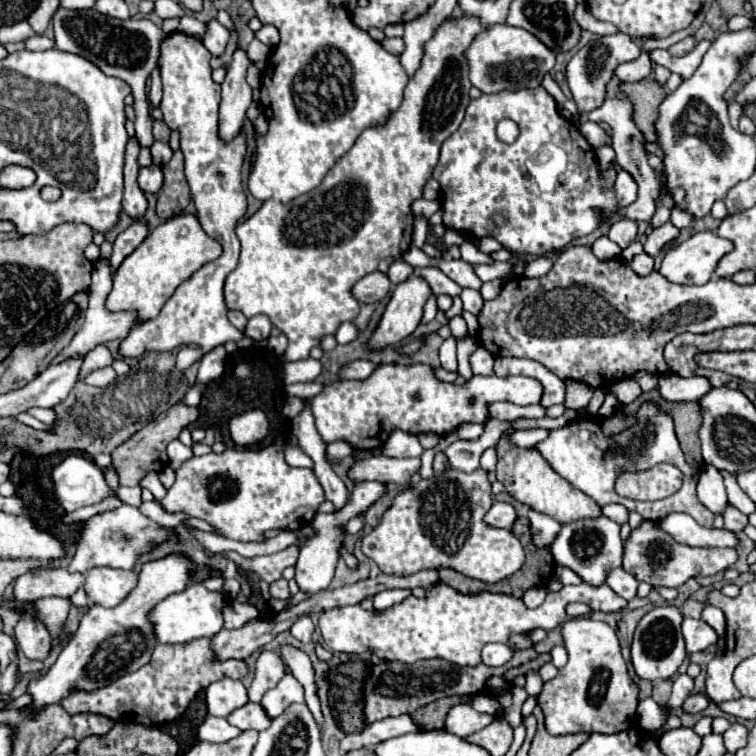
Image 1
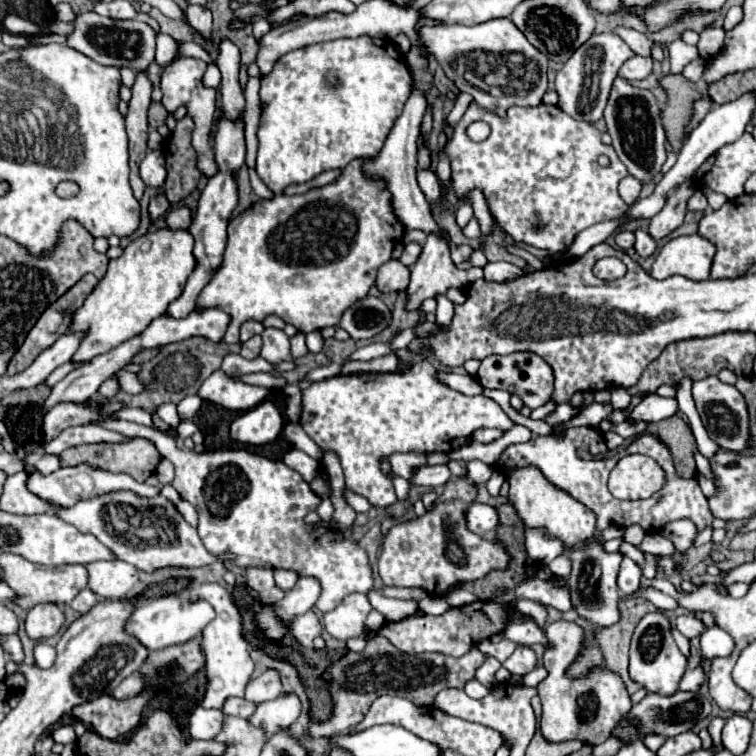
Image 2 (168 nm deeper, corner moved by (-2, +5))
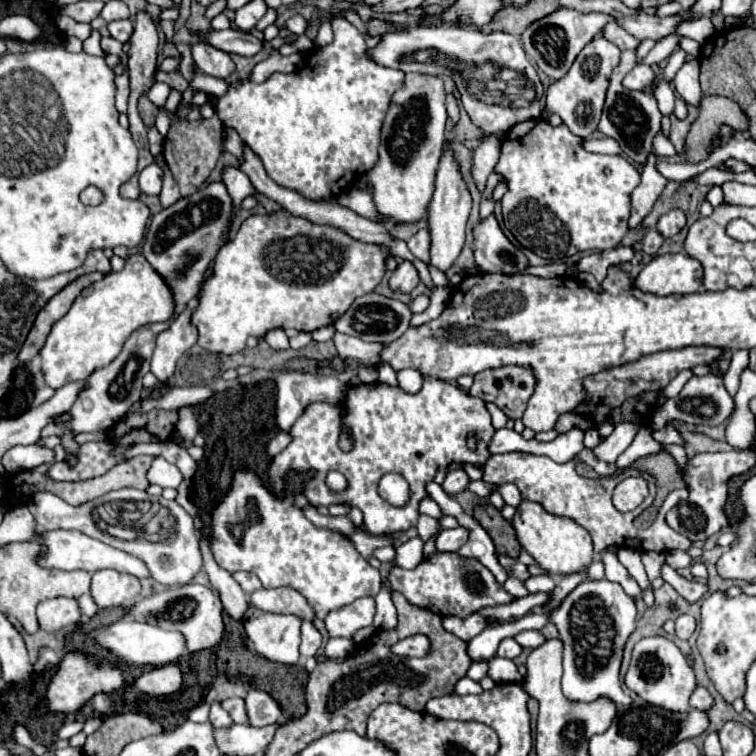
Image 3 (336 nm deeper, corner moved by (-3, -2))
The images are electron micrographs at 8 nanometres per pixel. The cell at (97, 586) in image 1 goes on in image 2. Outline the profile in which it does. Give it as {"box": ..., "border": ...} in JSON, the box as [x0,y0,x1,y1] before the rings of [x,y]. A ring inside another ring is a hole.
{"box":[86,560,138,600],"border":[[[100,560],[86,564],[90,590],[106,600],[124,598],[138,586],[138,570],[122,560]]]}

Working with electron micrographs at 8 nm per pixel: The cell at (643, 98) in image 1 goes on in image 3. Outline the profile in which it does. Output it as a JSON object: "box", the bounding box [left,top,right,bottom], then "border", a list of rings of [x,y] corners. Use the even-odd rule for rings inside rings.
{"box":[685,97,749,163],"border":[[[703,97],[699,117],[691,125],[685,157],[689,163],[705,161],[713,151],[713,141],[719,137],[721,123],[733,127],[733,131],[747,131],[749,119],[743,109],[727,97]]]}

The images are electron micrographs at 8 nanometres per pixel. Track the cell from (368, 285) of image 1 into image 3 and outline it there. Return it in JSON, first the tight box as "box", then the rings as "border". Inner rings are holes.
{"box":[389,261,421,293],"border":[[[403,261],[391,275],[389,285],[393,291],[401,291],[401,293],[411,293],[417,285],[421,283],[419,273],[415,269],[415,265],[411,261]]]}

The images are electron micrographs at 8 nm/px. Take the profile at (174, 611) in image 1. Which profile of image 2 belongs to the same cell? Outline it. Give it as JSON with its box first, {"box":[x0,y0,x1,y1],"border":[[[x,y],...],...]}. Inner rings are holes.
{"box":[126,594,214,650],"border":[[[166,594],[138,602],[134,614],[126,624],[126,630],[134,634],[148,650],[162,650],[196,638],[198,632],[210,624],[210,620],[214,620],[214,608],[210,608],[206,600],[190,600],[182,594]]]}

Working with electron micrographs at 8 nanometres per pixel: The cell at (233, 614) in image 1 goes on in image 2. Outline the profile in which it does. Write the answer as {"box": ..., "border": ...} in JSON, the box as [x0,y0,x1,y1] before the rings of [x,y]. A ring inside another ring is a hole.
{"box":[186,584,254,708],"border":[[[194,584],[194,586],[188,586],[186,592],[188,592],[188,598],[208,600],[216,610],[216,618],[202,630],[204,654],[206,654],[206,676],[208,676],[208,688],[206,688],[202,706],[222,708],[230,696],[240,696],[240,698],[244,696],[246,684],[254,670],[254,662],[248,654],[248,642],[244,640],[244,634],[242,634],[242,616],[232,594],[220,584]]]}

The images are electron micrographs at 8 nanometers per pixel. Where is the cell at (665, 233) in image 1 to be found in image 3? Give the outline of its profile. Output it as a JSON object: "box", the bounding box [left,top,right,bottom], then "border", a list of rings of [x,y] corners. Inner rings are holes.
{"box":[657,209,685,237],"border":[[[671,209],[669,213],[665,213],[659,223],[657,223],[657,231],[663,237],[673,237],[675,233],[679,233],[685,227],[685,213],[683,209]]]}

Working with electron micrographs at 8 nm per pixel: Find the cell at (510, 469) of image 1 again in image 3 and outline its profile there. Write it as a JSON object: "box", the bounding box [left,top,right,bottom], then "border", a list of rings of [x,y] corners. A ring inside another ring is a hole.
{"box":[513,501,595,575],"border":[[[523,501],[513,519],[513,527],[521,547],[535,559],[535,563],[547,571],[547,575],[571,575],[585,571],[595,559],[589,533],[573,519],[549,515],[539,503]]]}

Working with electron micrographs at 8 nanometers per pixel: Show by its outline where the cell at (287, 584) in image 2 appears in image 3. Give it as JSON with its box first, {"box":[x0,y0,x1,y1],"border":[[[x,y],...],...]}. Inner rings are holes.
{"box":[249,587,315,621],"border":[[[289,587],[253,591],[249,603],[267,613],[289,613],[289,615],[299,615],[301,619],[307,621],[315,621],[315,611],[311,611],[303,595],[299,595],[295,589]]]}

